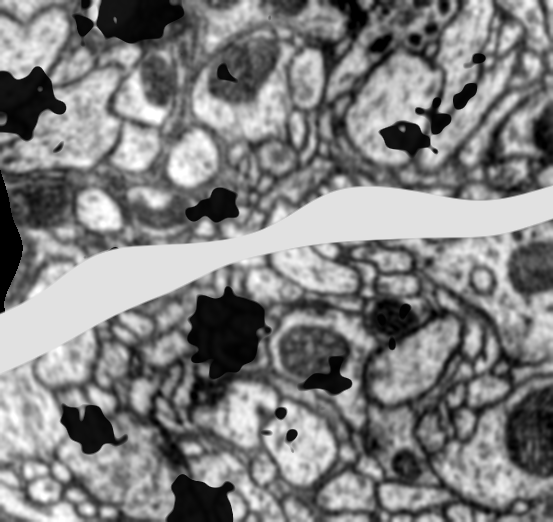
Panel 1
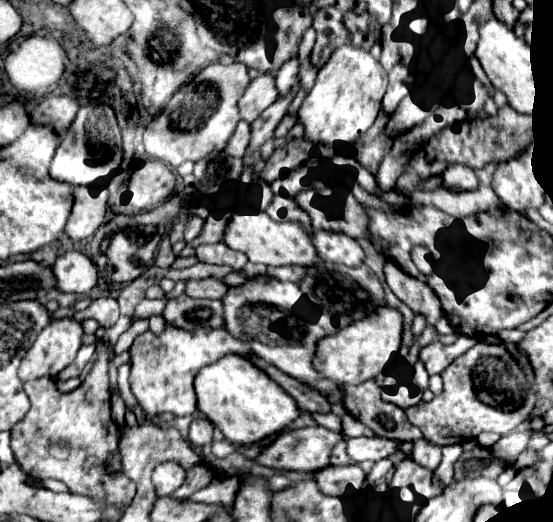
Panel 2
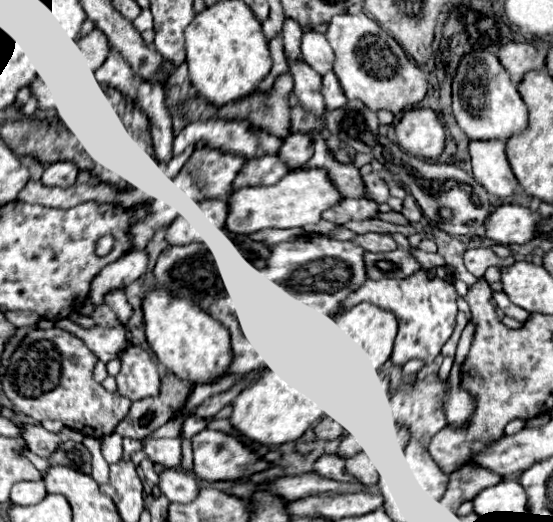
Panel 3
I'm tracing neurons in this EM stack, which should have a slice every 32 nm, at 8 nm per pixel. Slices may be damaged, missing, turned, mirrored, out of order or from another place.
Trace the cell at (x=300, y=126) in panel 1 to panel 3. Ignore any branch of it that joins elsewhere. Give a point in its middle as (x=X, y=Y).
(x=331, y=91)

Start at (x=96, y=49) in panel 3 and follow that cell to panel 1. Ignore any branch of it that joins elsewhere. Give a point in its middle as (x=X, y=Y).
(x=529, y=69)

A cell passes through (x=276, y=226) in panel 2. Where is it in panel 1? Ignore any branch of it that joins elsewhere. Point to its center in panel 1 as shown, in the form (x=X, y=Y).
(x=298, y=259)

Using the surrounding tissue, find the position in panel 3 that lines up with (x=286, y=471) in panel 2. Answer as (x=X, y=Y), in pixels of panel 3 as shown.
(x=227, y=480)

